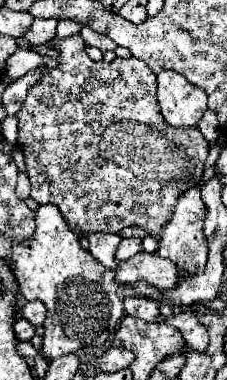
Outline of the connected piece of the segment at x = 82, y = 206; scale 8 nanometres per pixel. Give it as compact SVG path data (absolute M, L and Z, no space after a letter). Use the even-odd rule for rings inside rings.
M78 33L60 41L54 39L48 47L60 53L58 65L42 71L40 81L28 89L28 97L16 115L18 147L26 157L32 187L30 197L40 205L56 205L64 219L84 233L120 233L124 227L136 225L160 241L176 199L202 179L208 141L198 127L176 129L162 119L156 105L156 75L144 61L136 57L116 57L112 63L92 61Z

